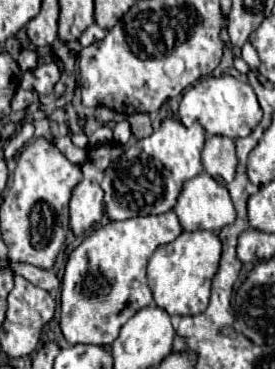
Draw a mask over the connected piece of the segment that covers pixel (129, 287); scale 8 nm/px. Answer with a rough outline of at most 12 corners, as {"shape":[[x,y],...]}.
{"shape":[[174,211],[108,221],[70,255],[60,329],[110,345],[152,303]]}

